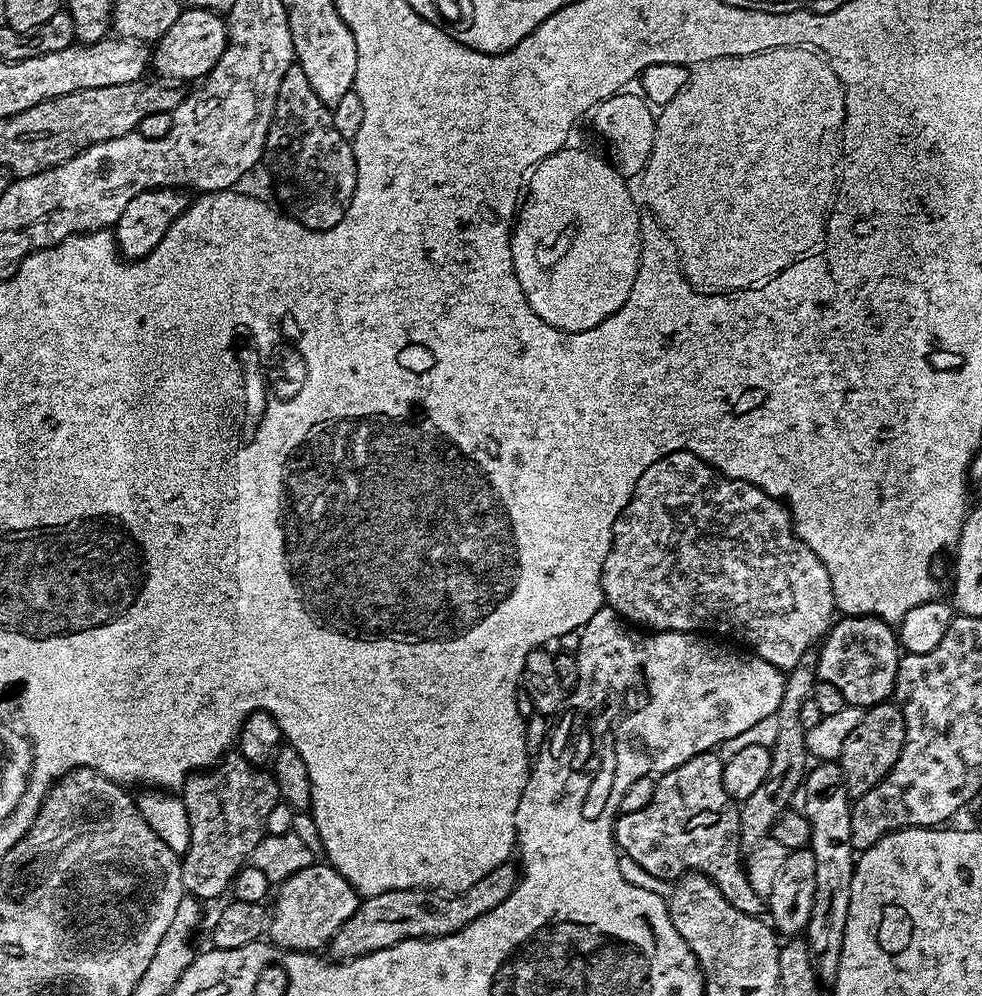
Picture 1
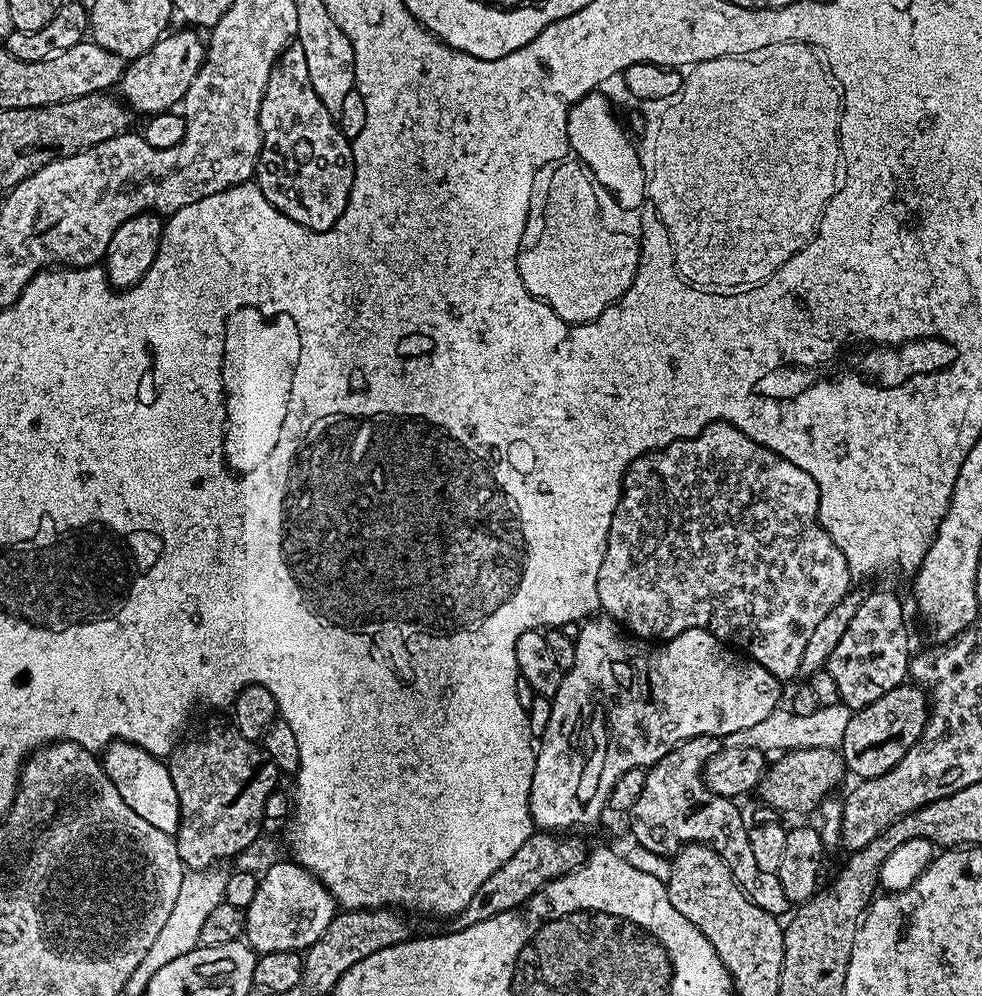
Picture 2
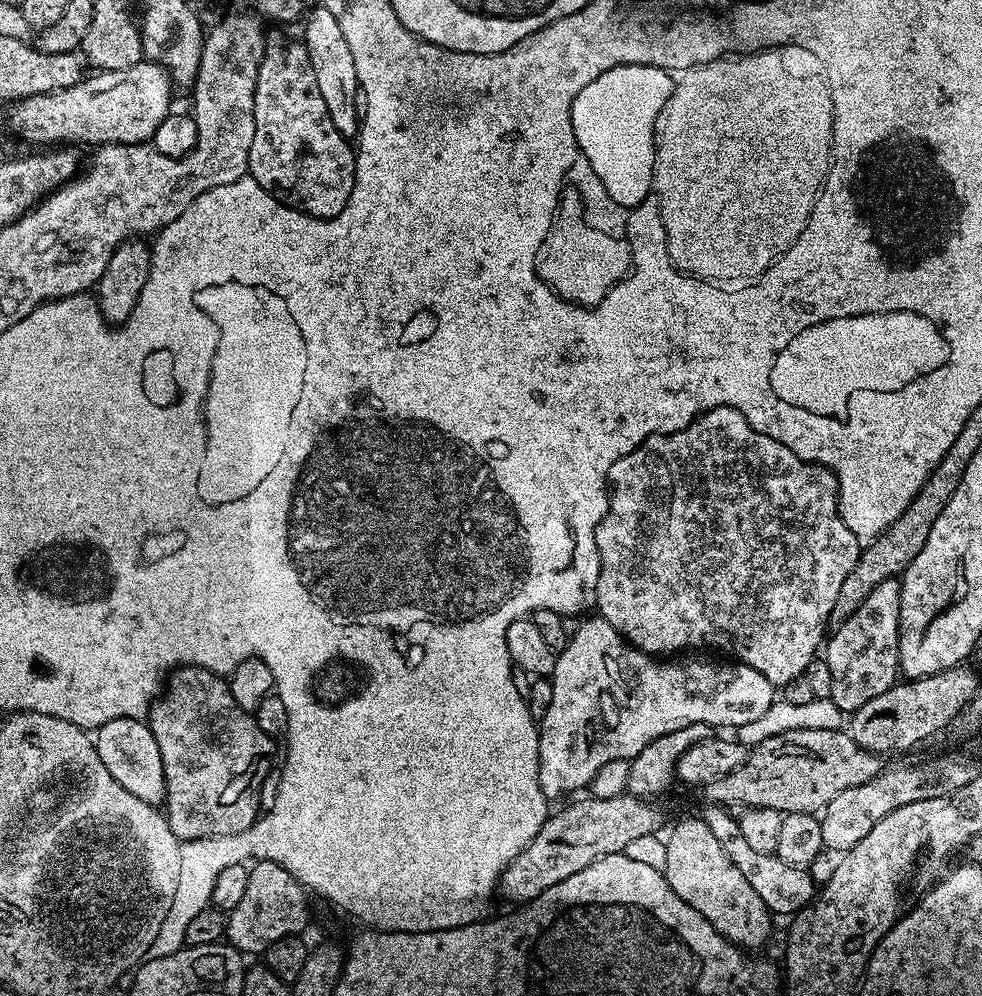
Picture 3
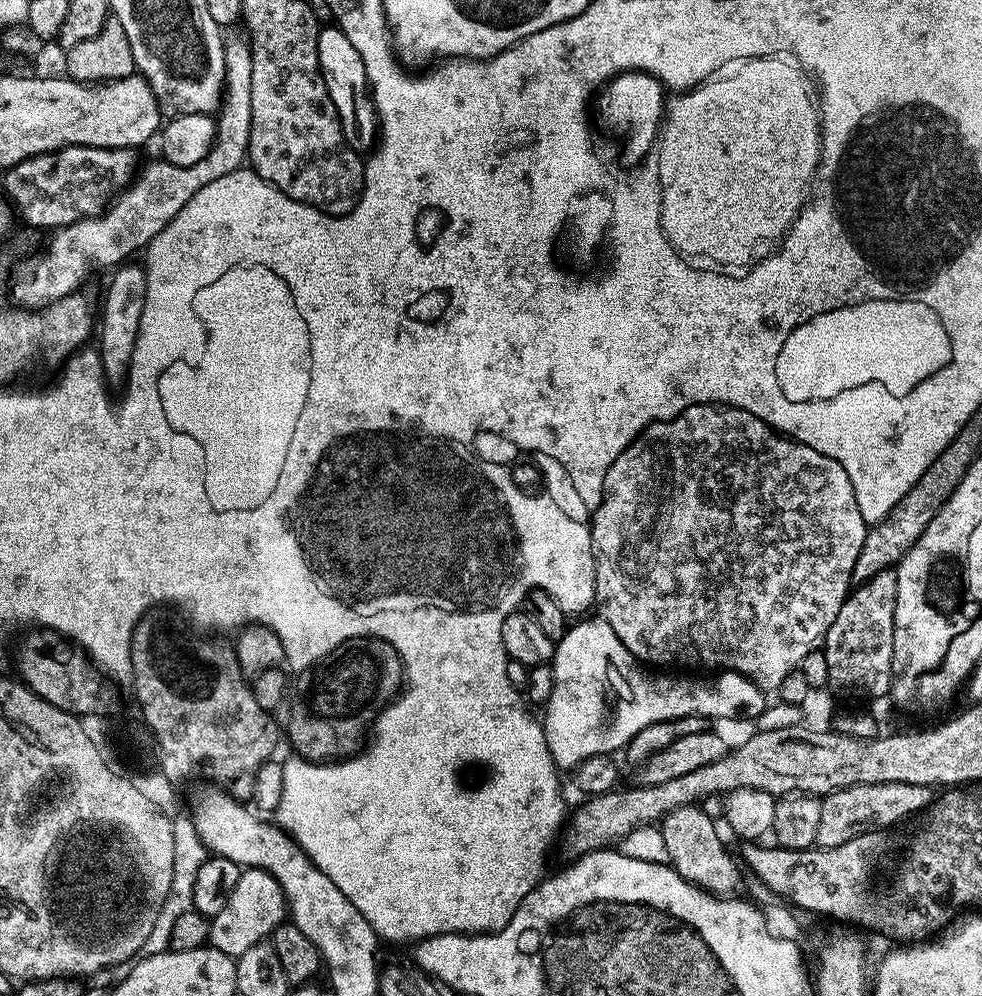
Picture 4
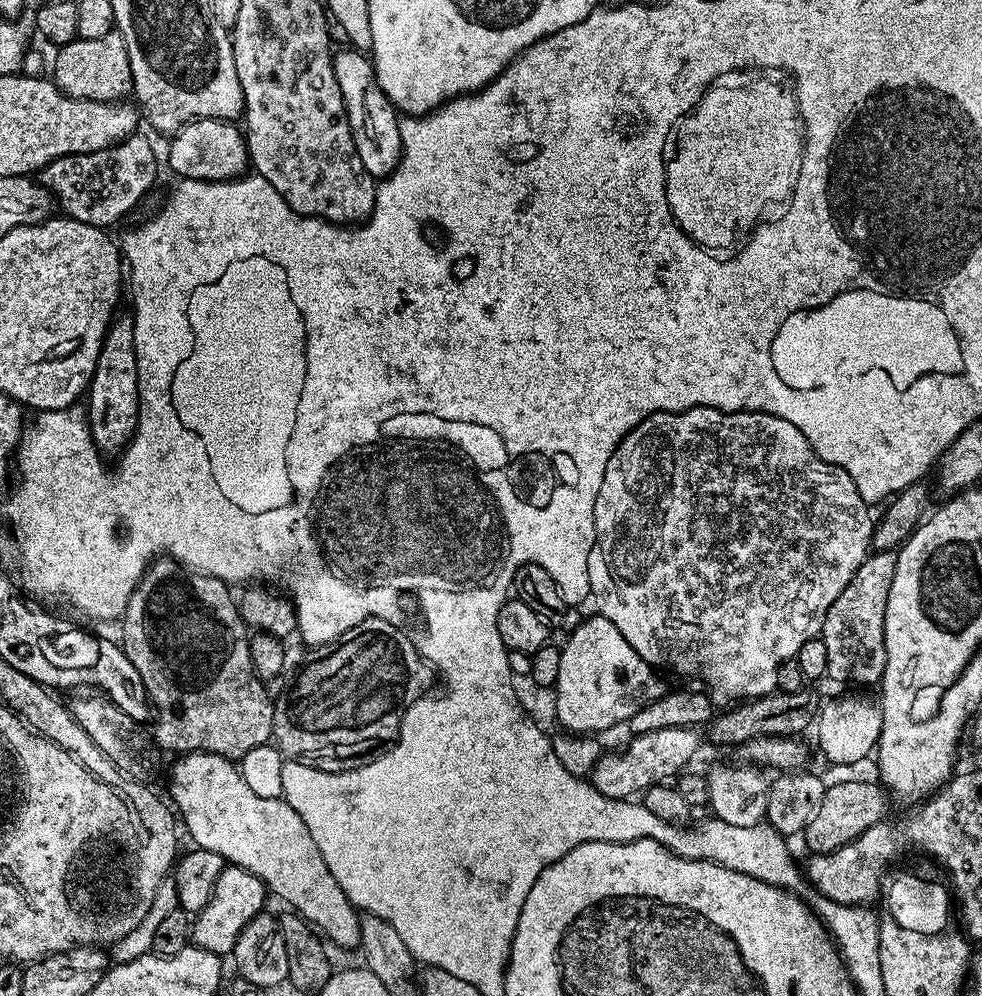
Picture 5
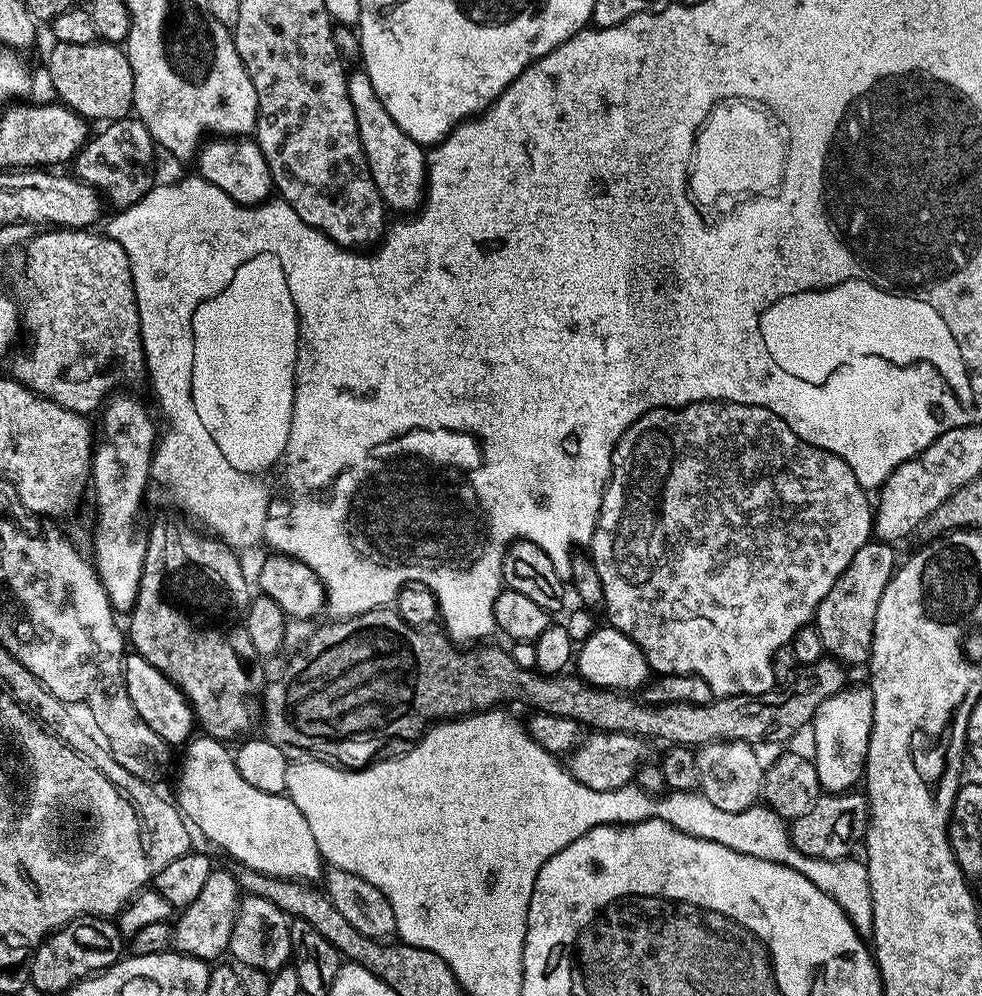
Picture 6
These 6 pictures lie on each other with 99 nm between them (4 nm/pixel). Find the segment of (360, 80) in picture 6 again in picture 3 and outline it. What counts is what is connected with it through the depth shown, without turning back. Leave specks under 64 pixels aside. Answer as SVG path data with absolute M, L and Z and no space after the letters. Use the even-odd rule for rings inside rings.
M316 6L312 13L303 21L302 39L310 54L310 66L314 66L314 78L318 78L318 91L326 101L326 110L330 110L330 118L334 126L343 136L355 137L360 131L362 117L355 105L355 94L360 90L360 75L354 66L354 54L350 54L350 46L338 22L330 10Z

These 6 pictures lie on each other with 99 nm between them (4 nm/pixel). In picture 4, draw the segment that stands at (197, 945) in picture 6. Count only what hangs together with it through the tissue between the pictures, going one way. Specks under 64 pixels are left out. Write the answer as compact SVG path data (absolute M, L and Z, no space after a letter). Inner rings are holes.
M244 868L238 878L238 886L234 886L230 898L226 898L226 906L222 906L222 910L211 917L208 944L222 950L222 954L227 956L241 956L250 950L250 946L265 943L275 928L285 923L288 915L288 899L274 877L261 868Z

